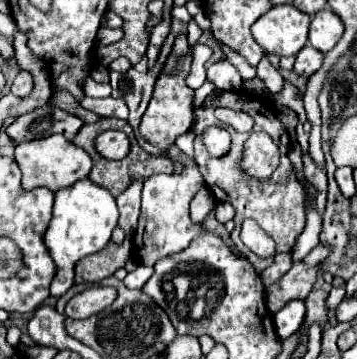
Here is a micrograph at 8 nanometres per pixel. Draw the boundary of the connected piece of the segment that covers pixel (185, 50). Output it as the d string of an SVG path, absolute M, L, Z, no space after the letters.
M179 35L177 41L175 41L175 47L157 79L157 85L155 85L155 91L153 91L153 99L141 119L141 135L155 147L159 147L161 151L169 151L169 147L175 143L175 139L189 131L191 129L191 123L193 123L193 89L189 89L185 85L185 79L189 75L189 69L191 69L191 47L187 43L187 37L185 35Z

